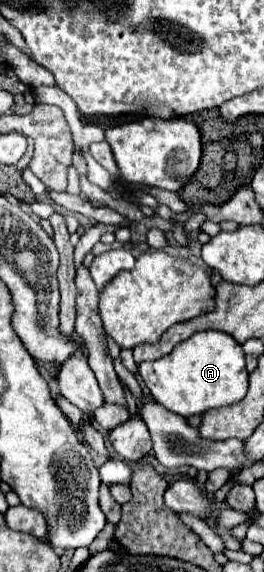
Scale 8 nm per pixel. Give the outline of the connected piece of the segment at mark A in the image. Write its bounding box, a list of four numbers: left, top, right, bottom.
[140,331,248,417]

